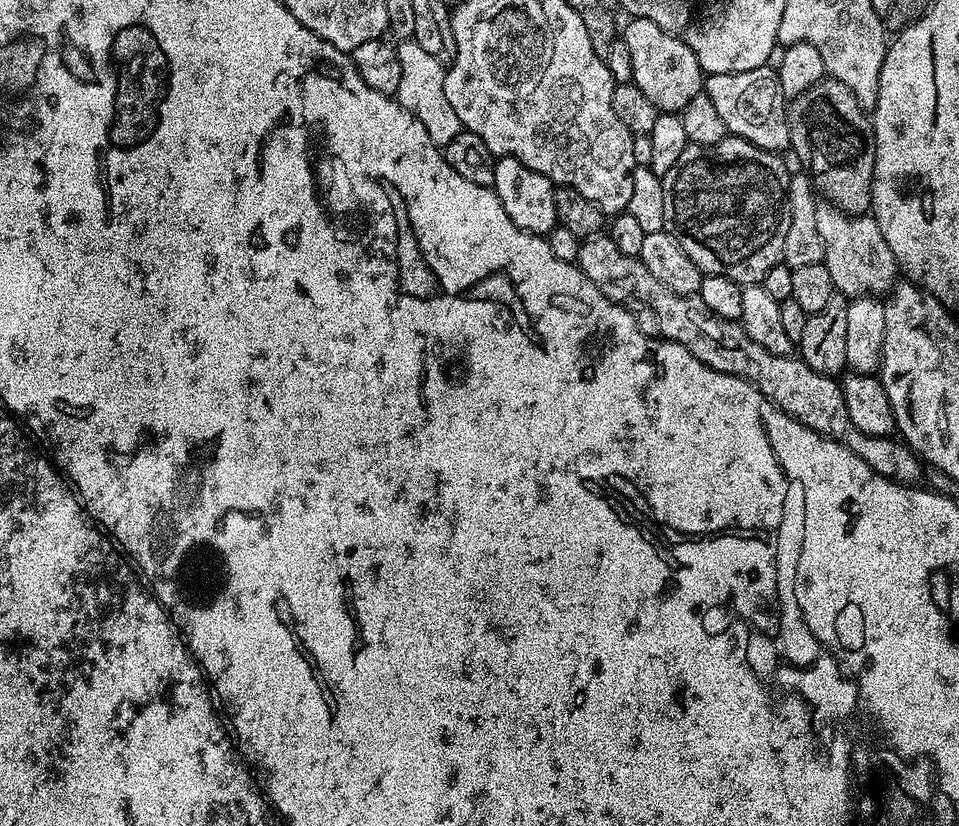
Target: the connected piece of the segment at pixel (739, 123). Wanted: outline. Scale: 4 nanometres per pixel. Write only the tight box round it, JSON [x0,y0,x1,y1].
[702,67,789,154]

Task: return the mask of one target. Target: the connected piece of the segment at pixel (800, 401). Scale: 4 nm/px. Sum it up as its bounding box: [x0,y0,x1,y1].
[577,232,922,486]

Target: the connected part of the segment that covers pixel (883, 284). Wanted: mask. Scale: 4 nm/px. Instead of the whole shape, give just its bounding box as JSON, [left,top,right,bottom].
[816,202,898,298]

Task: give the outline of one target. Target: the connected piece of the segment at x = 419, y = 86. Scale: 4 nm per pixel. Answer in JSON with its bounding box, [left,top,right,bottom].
[394,38,462,146]

